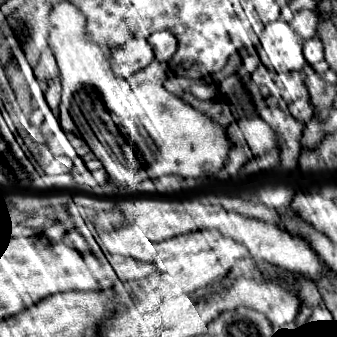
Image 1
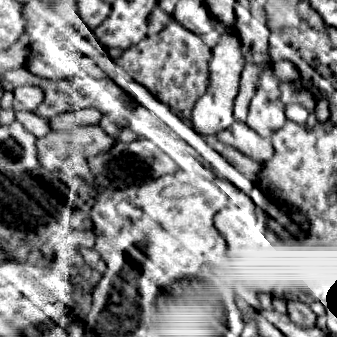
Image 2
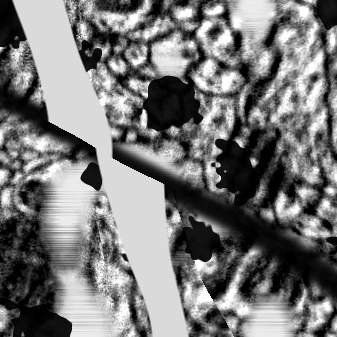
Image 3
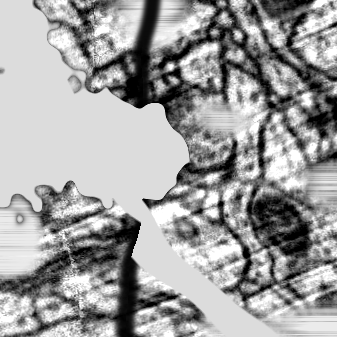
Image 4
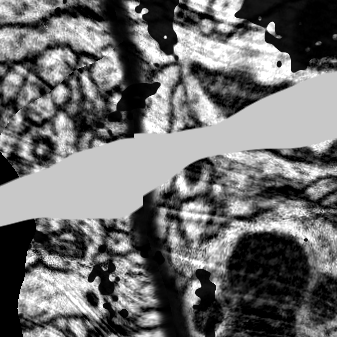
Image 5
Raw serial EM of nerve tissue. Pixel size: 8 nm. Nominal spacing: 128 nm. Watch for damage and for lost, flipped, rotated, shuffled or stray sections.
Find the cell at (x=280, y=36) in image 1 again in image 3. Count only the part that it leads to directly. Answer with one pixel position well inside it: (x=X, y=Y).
(x=209, y=77)

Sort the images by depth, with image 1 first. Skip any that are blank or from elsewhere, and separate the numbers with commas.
1, 4, 2, 5, 3

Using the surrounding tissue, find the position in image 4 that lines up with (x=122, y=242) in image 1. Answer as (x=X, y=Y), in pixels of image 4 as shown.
(x=38, y=284)

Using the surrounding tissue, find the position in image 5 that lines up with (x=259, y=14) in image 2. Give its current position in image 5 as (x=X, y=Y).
(x=72, y=7)

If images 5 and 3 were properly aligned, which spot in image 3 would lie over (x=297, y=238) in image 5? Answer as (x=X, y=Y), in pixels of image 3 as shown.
(x=88, y=266)

